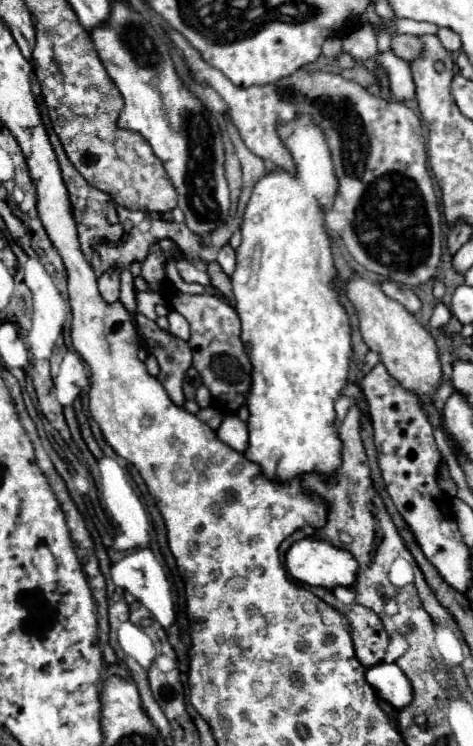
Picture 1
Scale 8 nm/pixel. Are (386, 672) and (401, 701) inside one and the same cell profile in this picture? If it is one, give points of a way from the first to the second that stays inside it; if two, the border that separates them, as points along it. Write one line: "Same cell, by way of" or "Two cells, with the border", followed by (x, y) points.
Same cell, by way of (399, 686)

